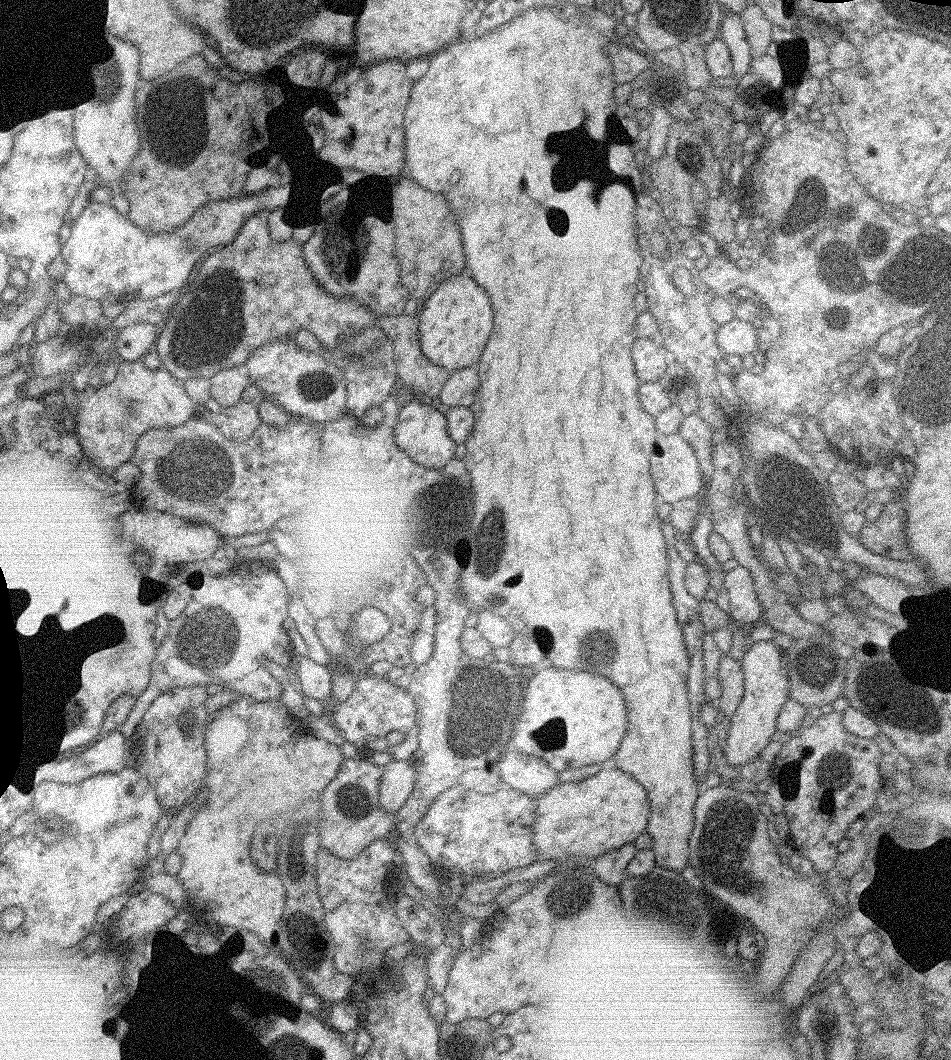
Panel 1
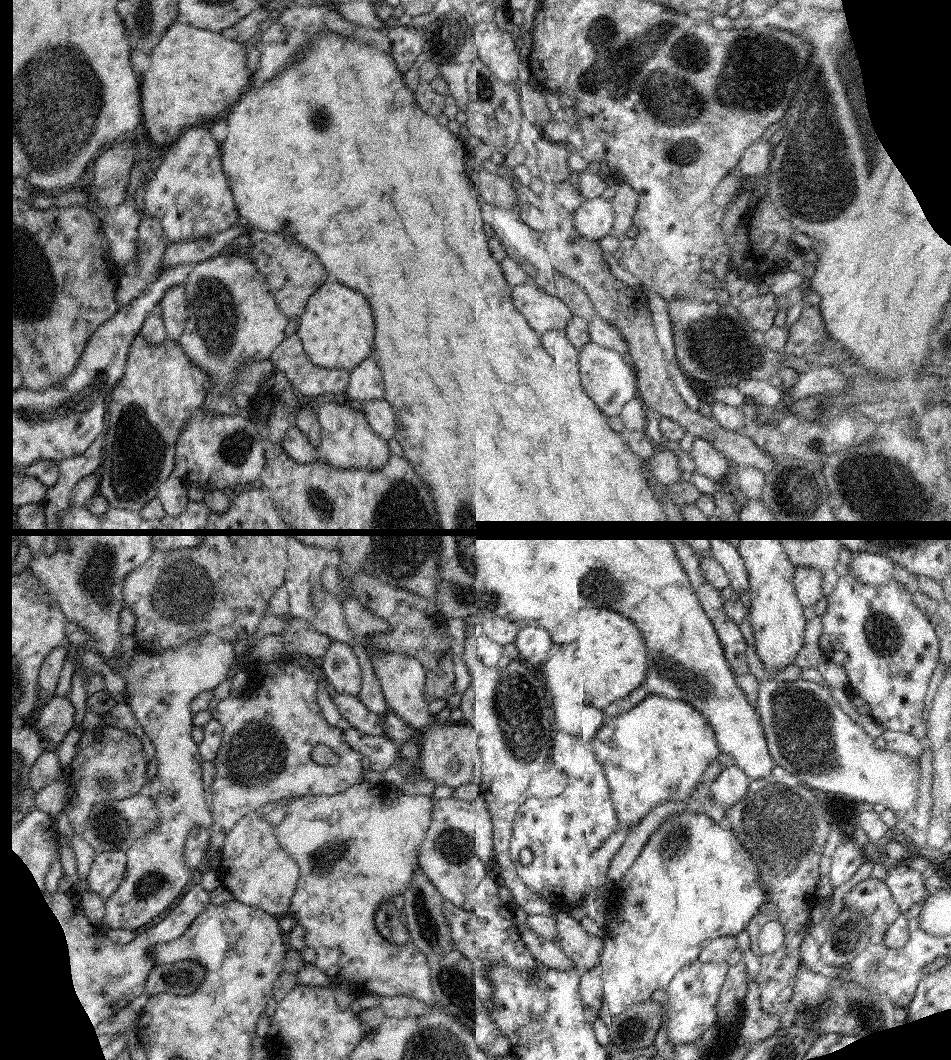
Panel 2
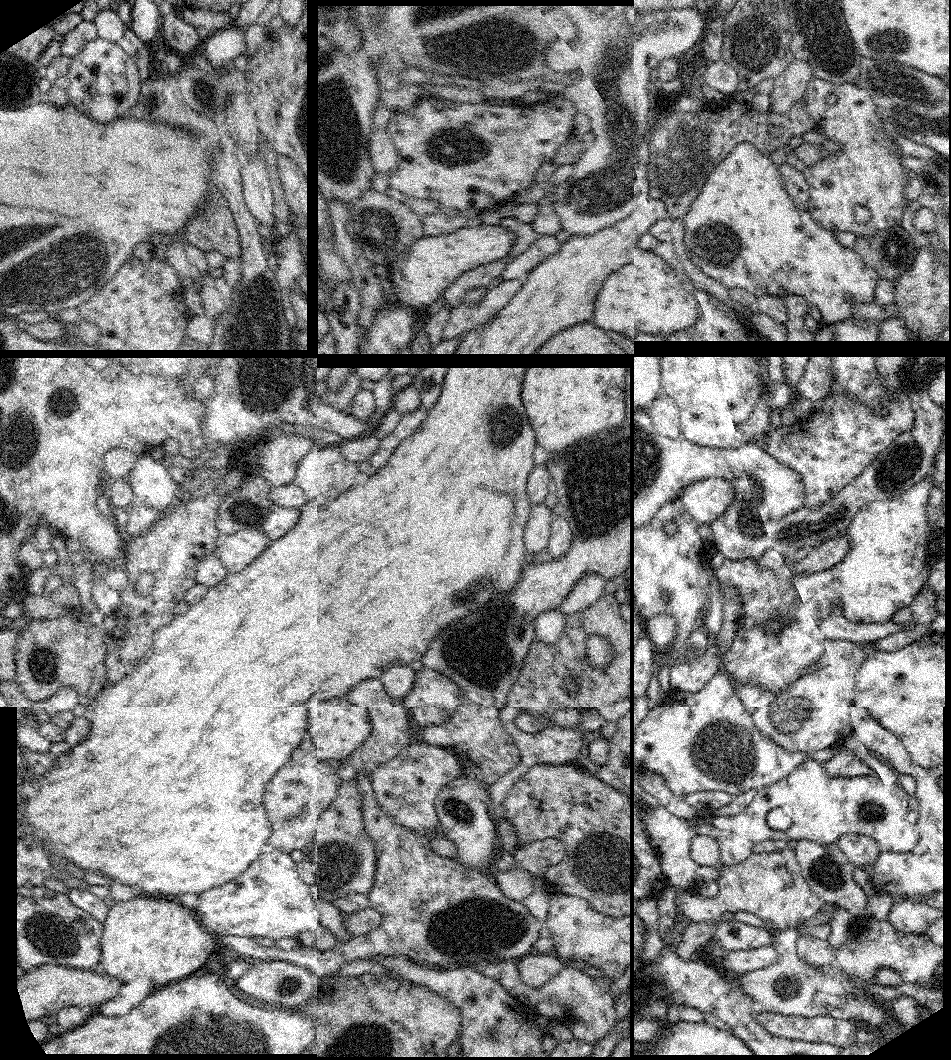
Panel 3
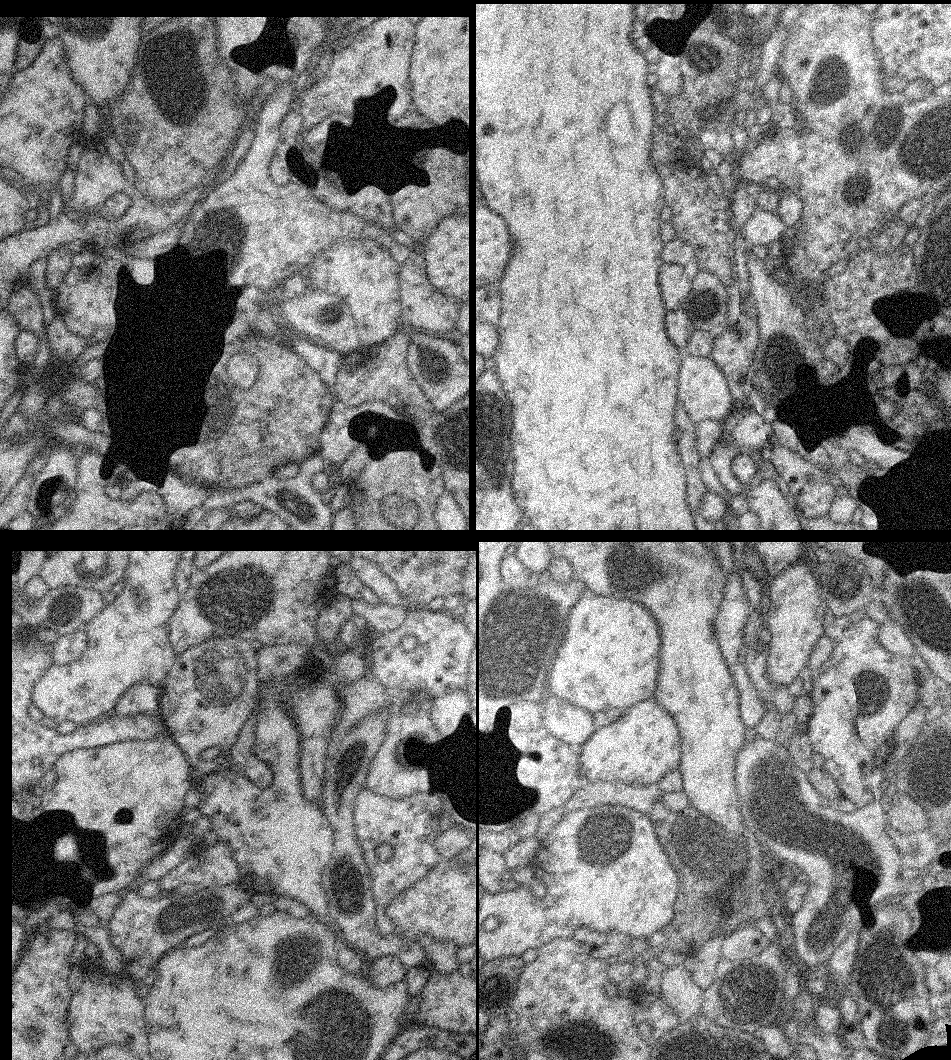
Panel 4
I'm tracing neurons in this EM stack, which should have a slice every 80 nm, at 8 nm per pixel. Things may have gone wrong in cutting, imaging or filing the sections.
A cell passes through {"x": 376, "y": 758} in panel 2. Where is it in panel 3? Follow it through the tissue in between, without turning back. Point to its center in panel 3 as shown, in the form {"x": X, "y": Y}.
{"x": 651, "y": 561}

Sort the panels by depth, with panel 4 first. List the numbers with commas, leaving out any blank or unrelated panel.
4, 3, 1, 2

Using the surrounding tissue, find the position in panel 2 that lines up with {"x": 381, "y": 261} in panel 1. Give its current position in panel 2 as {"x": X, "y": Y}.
{"x": 249, "y": 305}

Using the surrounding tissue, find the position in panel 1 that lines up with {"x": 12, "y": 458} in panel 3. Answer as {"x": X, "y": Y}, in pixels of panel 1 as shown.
{"x": 830, "y": 253}

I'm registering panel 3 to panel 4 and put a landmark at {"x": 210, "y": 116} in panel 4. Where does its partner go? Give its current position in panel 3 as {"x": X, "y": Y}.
{"x": 366, "y": 1010}

